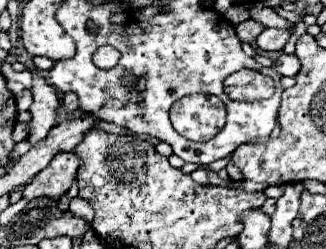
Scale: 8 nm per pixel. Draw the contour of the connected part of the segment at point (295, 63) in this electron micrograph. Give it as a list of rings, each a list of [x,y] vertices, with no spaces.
[[[283,53],[279,59],[277,59],[277,73],[279,75],[285,75],[285,77],[295,77],[299,73],[299,59],[295,55],[289,55],[289,53]]]

